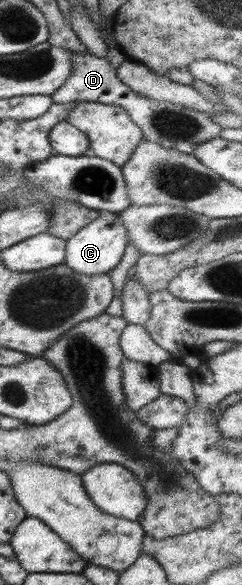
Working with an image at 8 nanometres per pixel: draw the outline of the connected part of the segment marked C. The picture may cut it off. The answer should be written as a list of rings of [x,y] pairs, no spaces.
[[[101,212],[66,241],[63,264],[85,276],[109,273],[120,262],[126,244],[126,229],[120,223],[118,213]]]

